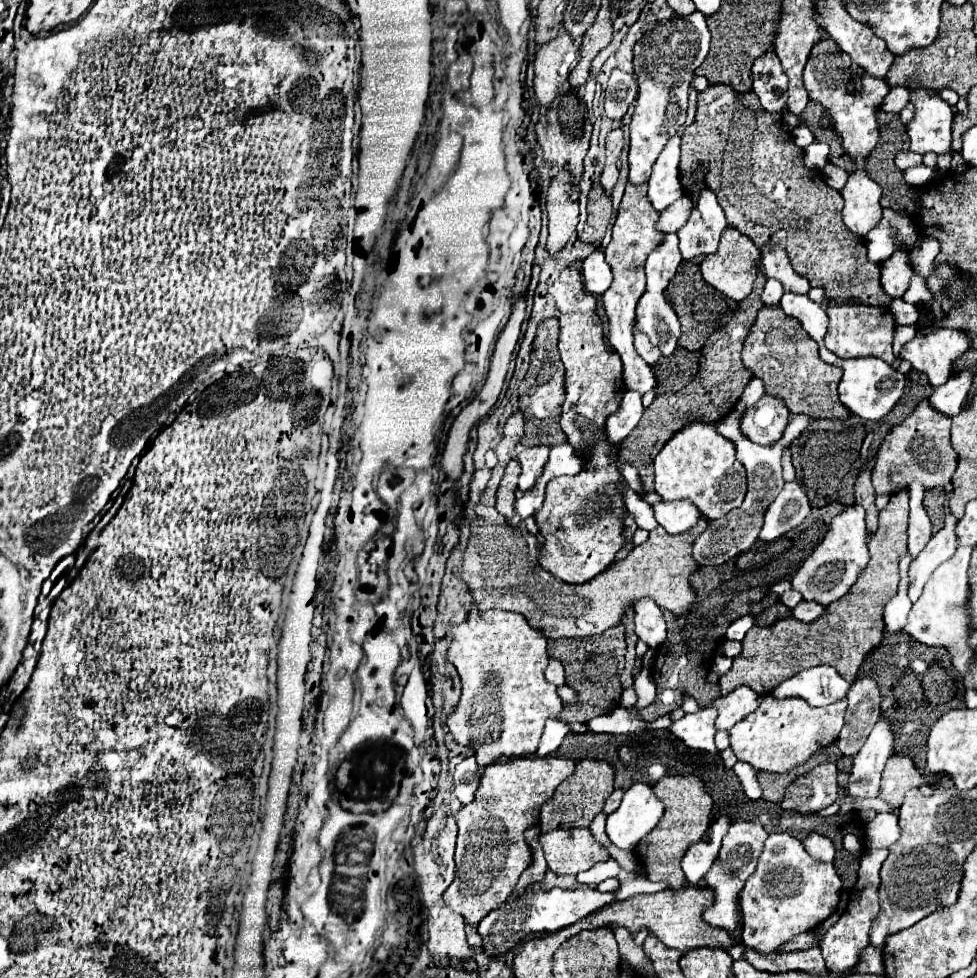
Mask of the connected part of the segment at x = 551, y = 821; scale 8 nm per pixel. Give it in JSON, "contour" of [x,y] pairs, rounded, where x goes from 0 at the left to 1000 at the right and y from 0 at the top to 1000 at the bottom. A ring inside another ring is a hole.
{"contour":[[[594,777],[590,789],[579,796],[571,806],[569,812],[555,824],[553,830],[553,849],[563,851],[571,847],[592,847],[604,845],[608,834],[616,828],[620,816],[628,808],[628,785],[622,779],[614,777]]]}

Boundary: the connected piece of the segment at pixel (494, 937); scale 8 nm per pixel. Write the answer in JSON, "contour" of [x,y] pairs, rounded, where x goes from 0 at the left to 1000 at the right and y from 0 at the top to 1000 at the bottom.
{"contour":[[[594,906],[590,910],[538,910],[534,916],[528,916],[520,920],[516,926],[504,930],[493,943],[489,945],[489,953],[493,957],[493,969],[502,980],[508,980],[512,975],[518,975],[522,969],[526,969],[538,955],[547,953],[569,953],[575,951],[590,941],[626,924],[631,920],[631,912],[612,912],[602,906]]]}

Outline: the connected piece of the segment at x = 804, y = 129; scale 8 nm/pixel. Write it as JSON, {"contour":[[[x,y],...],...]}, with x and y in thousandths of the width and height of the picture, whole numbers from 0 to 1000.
{"contour":[[[816,129],[811,133],[811,142],[813,146],[823,152],[833,145],[834,140],[826,129]]]}

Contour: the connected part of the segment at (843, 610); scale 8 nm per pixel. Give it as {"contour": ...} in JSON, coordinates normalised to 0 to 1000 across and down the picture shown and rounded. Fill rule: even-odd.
{"contour":[[[921,501],[921,505],[913,505],[909,517],[901,521],[899,544],[888,552],[888,579],[870,601],[870,605],[864,611],[852,616],[837,634],[819,636],[815,632],[802,632],[790,640],[770,640],[759,654],[759,671],[750,673],[749,682],[735,697],[737,708],[745,710],[755,701],[768,701],[774,710],[784,712],[790,703],[811,693],[819,685],[839,679],[854,681],[864,695],[874,697],[884,673],[905,652],[907,638],[903,624],[919,603],[919,573],[927,564],[929,526],[929,503]]]}

